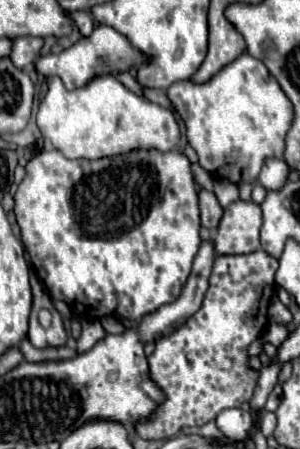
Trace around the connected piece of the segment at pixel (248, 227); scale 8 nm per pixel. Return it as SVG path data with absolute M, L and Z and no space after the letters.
M235 200L227 206L217 234L215 250L217 254L251 254L259 248L259 228L263 224L263 214L259 204L253 200Z

